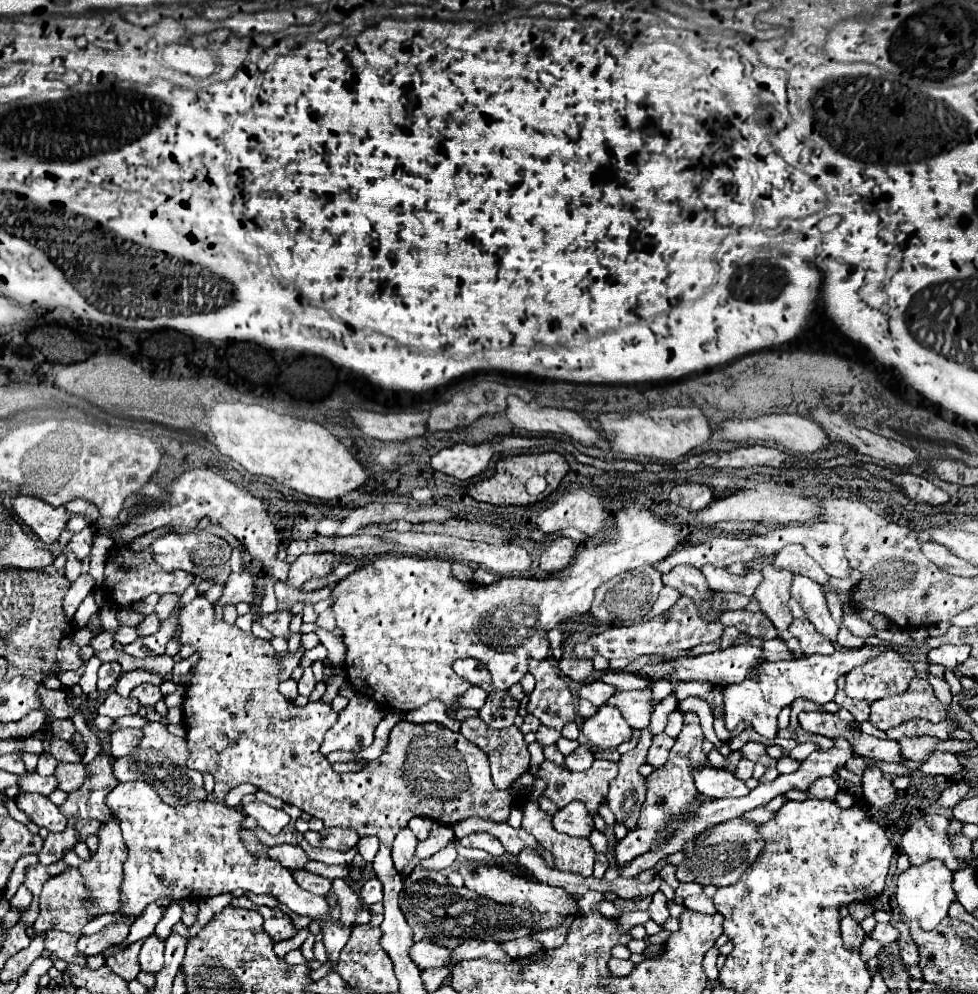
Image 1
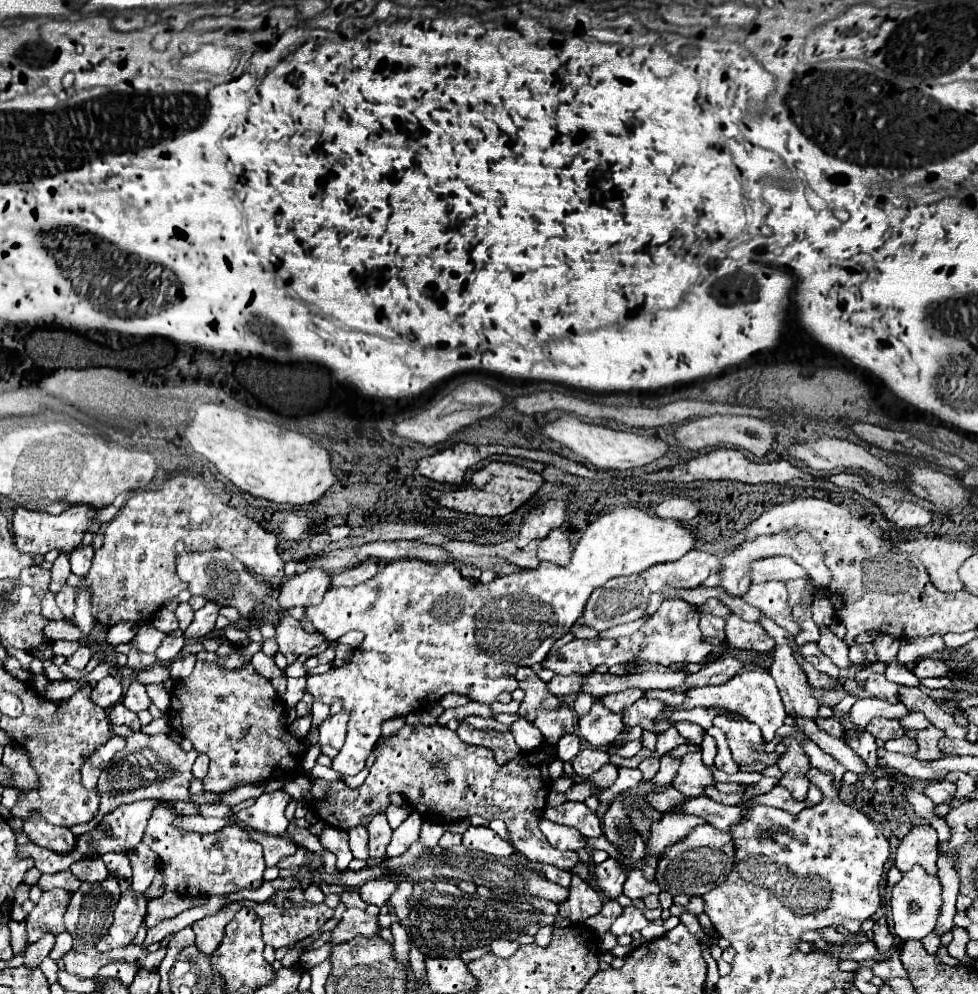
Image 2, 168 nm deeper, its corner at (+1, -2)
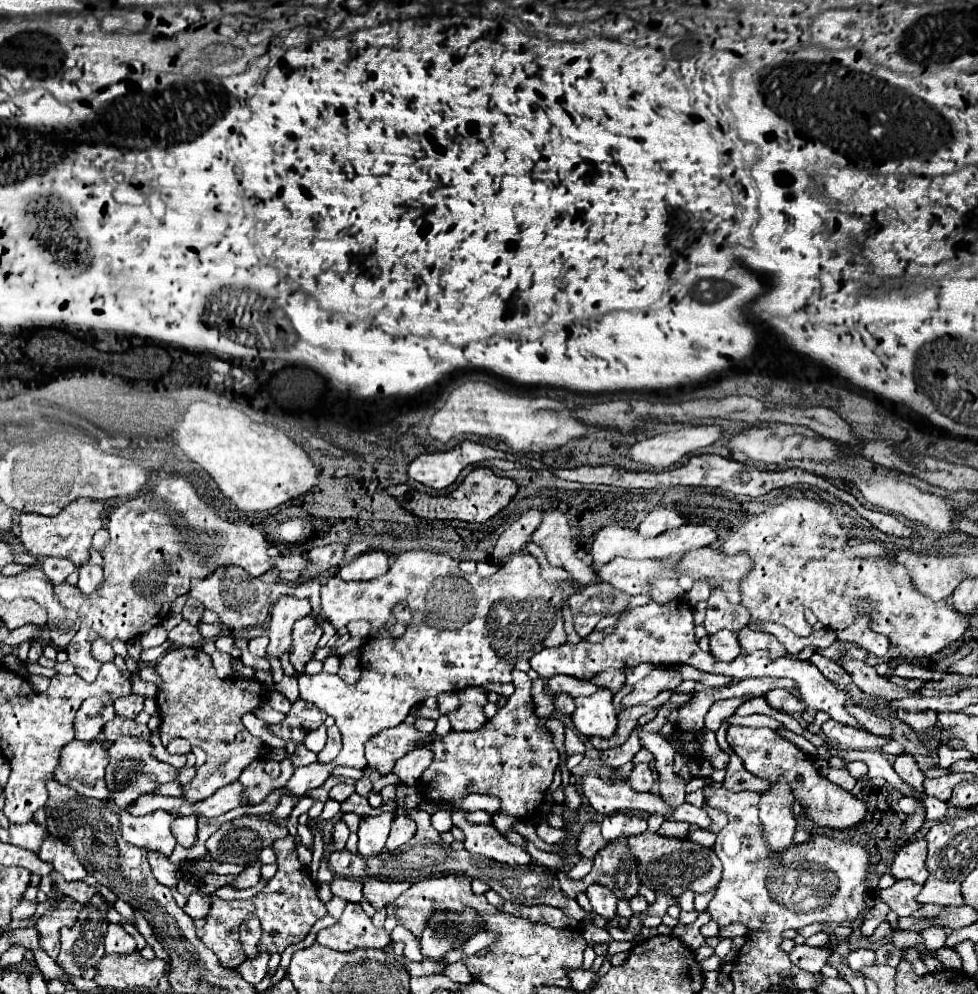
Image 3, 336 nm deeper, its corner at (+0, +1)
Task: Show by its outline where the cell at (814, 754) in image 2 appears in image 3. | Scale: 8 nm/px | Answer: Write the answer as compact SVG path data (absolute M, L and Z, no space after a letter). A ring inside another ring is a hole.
M853 761L853 763L845 763L843 765L843 769L847 769L857 781L861 779L861 777L865 777L867 775L867 765L865 763L861 763L861 761Z

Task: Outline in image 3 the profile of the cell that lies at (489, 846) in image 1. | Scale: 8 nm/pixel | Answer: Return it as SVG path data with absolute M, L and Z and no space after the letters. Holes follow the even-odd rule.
M455 809L451 813L453 825L457 825L465 833L465 849L471 853L485 855L489 859L495 859L499 863L509 863L509 865L529 865L531 855L517 847L511 845L503 835L493 825L481 825L481 823L469 823L465 819L465 811Z

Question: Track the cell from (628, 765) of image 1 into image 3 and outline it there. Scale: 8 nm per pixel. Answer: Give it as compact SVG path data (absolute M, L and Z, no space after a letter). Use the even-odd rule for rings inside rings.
M621 835L609 841L607 849L595 855L593 869L583 879L569 879L563 871L557 871L557 879L561 883L561 891L569 897L585 891L589 883L603 883L607 887L615 887L619 899L635 897L639 889L639 875L637 875L637 861L633 859L633 851L627 847L627 835Z

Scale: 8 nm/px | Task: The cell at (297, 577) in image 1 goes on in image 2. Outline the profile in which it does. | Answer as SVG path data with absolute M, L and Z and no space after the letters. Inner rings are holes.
M310 568L302 574L284 580L278 592L280 612L288 612L294 606L316 606L322 602L324 592L330 588L330 576L320 568Z

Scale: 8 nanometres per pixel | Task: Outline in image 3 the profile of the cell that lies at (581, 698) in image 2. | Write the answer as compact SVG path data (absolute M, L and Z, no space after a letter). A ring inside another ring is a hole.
M557 695L555 709L561 711L561 713L565 713L565 715L571 715L571 711L575 711L573 697L571 697L571 695Z

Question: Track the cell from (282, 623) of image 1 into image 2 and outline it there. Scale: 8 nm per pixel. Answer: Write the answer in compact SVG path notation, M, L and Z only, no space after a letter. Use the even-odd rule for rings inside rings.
M286 616L282 622L276 624L276 632L278 632L278 652L282 652L288 660L288 664L292 664L300 654L308 652L310 648L318 646L320 642L324 642L324 634L320 632L306 632L302 628L302 624L298 620L294 620L292 616Z

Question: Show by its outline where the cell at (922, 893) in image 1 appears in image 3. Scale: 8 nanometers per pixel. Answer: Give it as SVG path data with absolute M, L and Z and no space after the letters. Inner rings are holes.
M901 879L901 881L895 881L895 885L881 889L879 895L889 905L889 909L895 911L899 917L909 917L921 909L921 903L917 901L919 891L921 891L919 883L911 879Z

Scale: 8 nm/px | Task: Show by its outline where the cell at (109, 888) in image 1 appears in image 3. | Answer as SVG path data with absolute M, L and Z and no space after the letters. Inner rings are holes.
M103 895L97 901L87 901L73 927L61 929L61 953L57 957L59 965L65 967L67 975L79 977L83 969L95 965L103 955L103 935L107 931L107 913L111 909Z

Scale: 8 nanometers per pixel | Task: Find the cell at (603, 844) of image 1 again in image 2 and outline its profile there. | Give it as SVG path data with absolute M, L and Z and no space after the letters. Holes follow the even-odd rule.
M546 818L540 820L540 830L542 830L542 834L548 836L548 842L552 846L556 846L558 850L580 850L586 846L584 836L578 830L574 830L574 828L570 830L568 826L554 824Z

